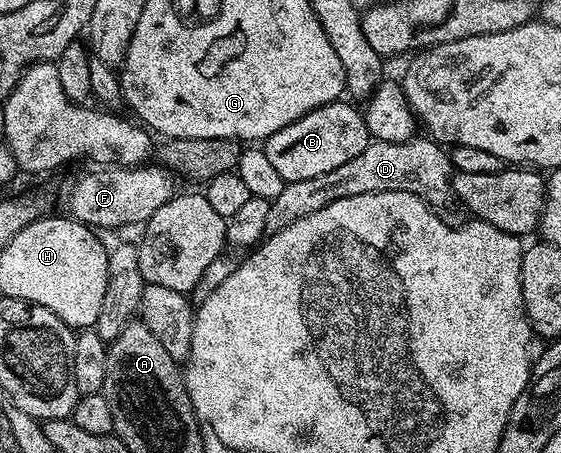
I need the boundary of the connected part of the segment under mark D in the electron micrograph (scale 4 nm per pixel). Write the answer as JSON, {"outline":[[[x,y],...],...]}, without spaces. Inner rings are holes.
{"outline":[[[415,136],[410,142],[399,144],[370,141],[359,156],[324,176],[286,182],[283,192],[269,203],[267,231],[274,234],[287,228],[287,224],[295,224],[295,220],[303,220],[303,216],[311,216],[311,212],[319,212],[319,208],[327,208],[327,204],[335,204],[335,200],[347,200],[347,196],[363,196],[371,192],[411,192],[411,196],[419,196],[419,200],[428,204],[443,224],[464,226],[467,211],[455,196],[454,173],[446,147],[428,136]]]}

